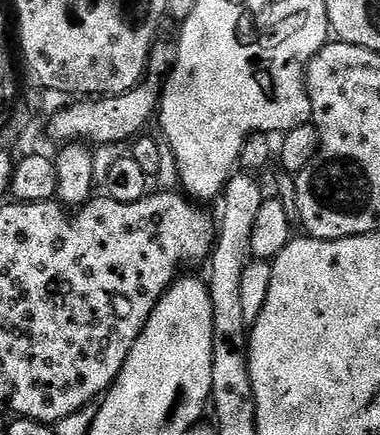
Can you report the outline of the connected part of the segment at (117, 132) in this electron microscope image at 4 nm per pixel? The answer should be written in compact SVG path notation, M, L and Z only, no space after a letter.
M156 39L151 49L151 61L147 64L147 71L159 81L144 79L133 90L120 96L105 96L102 98L83 98L78 102L71 102L68 108L63 108L51 120L51 136L58 142L75 142L86 138L92 145L119 144L122 140L130 141L144 131L147 123L152 123L153 117L159 111L159 97L161 95L160 82L166 81L170 71L177 62L178 43L174 39Z

